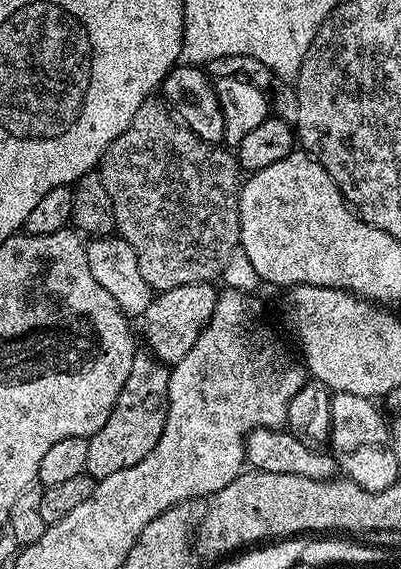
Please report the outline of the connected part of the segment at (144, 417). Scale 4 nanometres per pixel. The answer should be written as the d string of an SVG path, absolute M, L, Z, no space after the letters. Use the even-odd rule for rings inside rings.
M141 349L134 354L131 373L127 373L127 381L115 401L115 409L111 417L107 417L107 425L88 436L86 475L98 481L106 479L111 477L111 473L119 473L119 469L139 465L139 461L155 449L167 421L169 373L170 368L150 355L148 350Z

